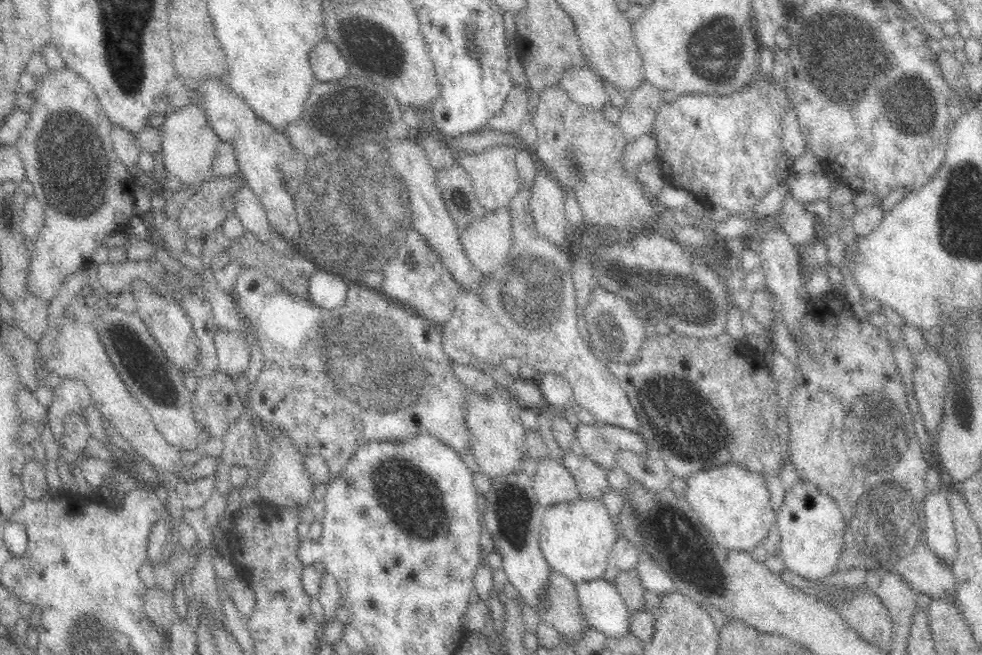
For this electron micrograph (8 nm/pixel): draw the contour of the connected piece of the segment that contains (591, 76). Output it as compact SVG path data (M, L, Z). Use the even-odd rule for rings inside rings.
M590 66L564 68L558 85L575 104L588 109L600 110L608 101L602 78Z

